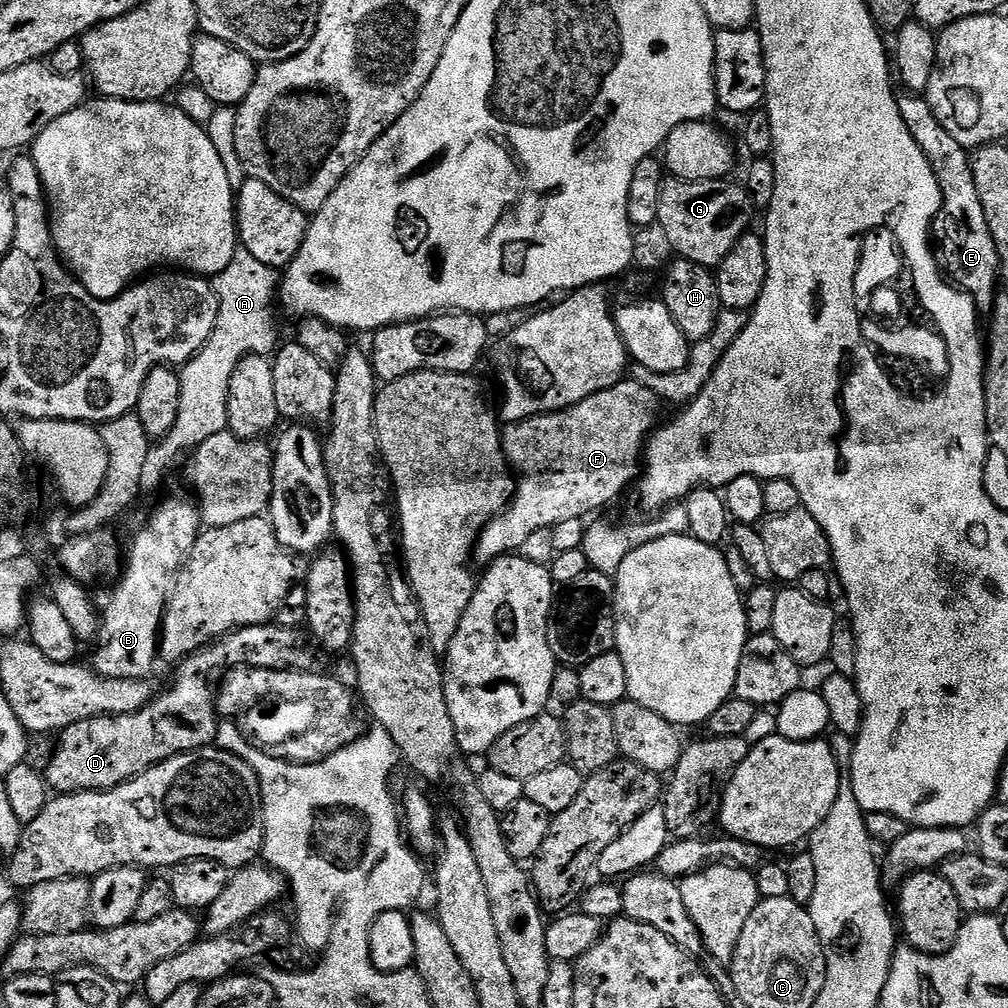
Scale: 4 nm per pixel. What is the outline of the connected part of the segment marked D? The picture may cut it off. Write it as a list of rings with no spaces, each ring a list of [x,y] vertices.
[[[276,622],[238,628],[234,632],[229,632],[227,636],[220,637],[180,664],[180,673],[177,674],[176,681],[169,686],[168,693],[160,701],[157,699],[140,712],[128,715],[92,717],[60,732],[58,736],[60,745],[57,746],[48,768],[46,767],[46,779],[49,785],[60,794],[105,792],[108,788],[117,788],[119,784],[128,783],[129,780],[148,772],[165,760],[181,756],[183,752],[197,752],[200,748],[215,745],[218,727],[217,693],[208,685],[208,676],[214,675],[215,672],[220,674],[225,670],[242,667],[307,672],[313,667],[311,647],[313,648],[313,645],[303,631],[285,628]]]

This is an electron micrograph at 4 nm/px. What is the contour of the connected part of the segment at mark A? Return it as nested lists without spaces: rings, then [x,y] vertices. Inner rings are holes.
[[[240,250],[230,266],[214,277],[214,287],[220,300],[218,322],[199,354],[183,365],[178,422],[159,442],[151,445],[142,471],[141,493],[158,491],[172,468],[183,462],[184,452],[191,453],[202,442],[227,429],[230,380],[234,378],[234,370],[246,356],[271,357],[281,343],[280,332],[272,321],[272,299],[278,296],[277,269],[258,262],[254,254]]]

